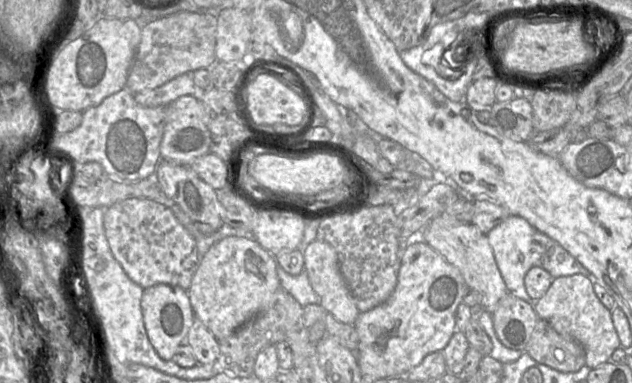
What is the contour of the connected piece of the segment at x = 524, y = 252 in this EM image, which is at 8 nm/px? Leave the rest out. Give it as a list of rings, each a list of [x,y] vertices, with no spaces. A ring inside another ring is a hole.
[[[509,216],[504,222],[486,234],[492,248],[494,258],[507,291],[514,297],[520,298],[535,307],[537,300],[532,299],[526,292],[524,278],[532,267],[545,269],[553,278],[581,274],[592,282],[594,277],[571,254],[557,242],[539,232],[528,221],[519,216]]]

